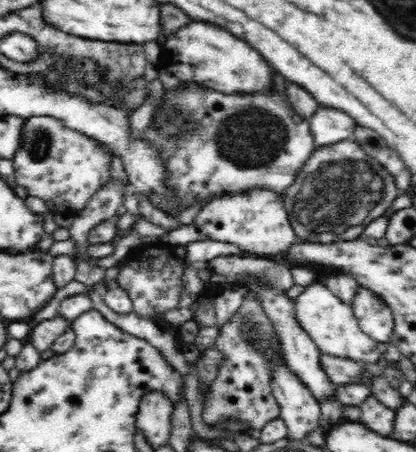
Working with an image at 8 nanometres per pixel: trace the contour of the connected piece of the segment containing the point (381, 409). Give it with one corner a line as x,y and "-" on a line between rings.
370,394
360,405
360,422
380,435
390,436
394,427
395,411

